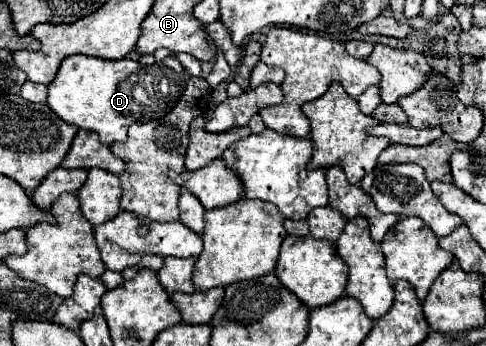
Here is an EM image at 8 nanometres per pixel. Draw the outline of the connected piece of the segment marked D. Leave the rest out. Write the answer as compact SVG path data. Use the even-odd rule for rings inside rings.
M70 55L62 61L52 85L48 85L48 107L66 123L96 131L102 143L112 145L126 139L126 131L134 121L148 123L170 113L188 81L182 71L182 63L174 55L146 67L130 57L112 61L92 55Z

